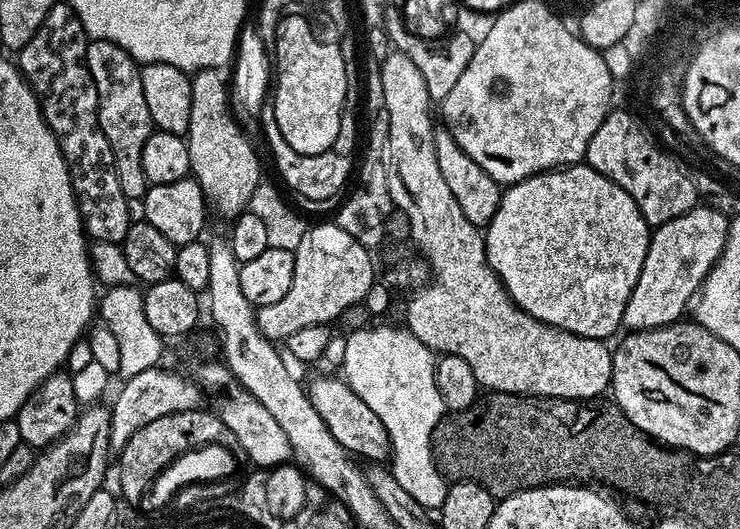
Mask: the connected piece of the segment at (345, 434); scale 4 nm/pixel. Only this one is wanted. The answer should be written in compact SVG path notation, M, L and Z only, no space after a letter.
M320 376L313 384L307 385L310 402L314 402L314 410L322 414L322 422L334 434L338 443L353 457L365 456L368 462L384 462L389 459L392 451L392 443L388 437L386 426L382 426L382 418L354 394L347 380L336 376Z

